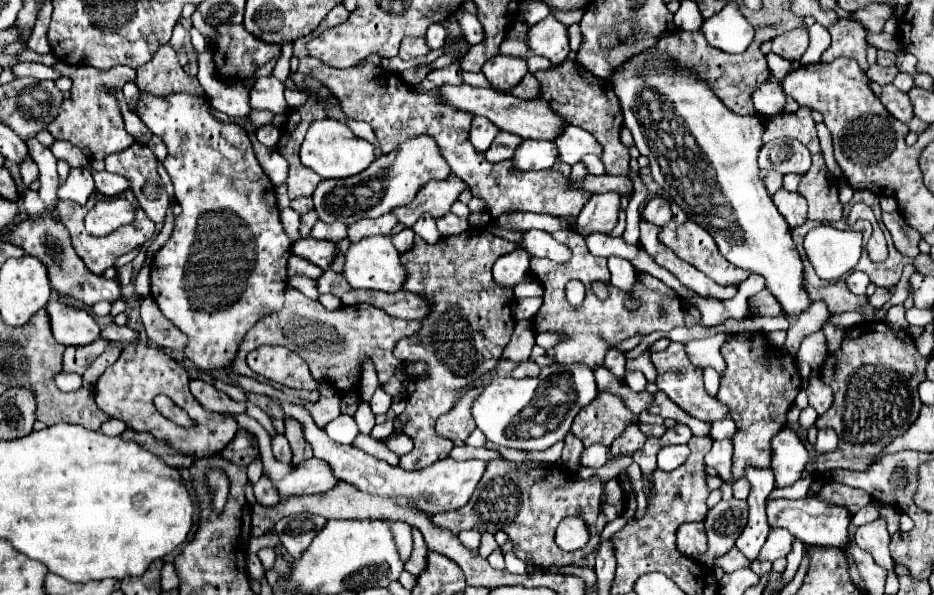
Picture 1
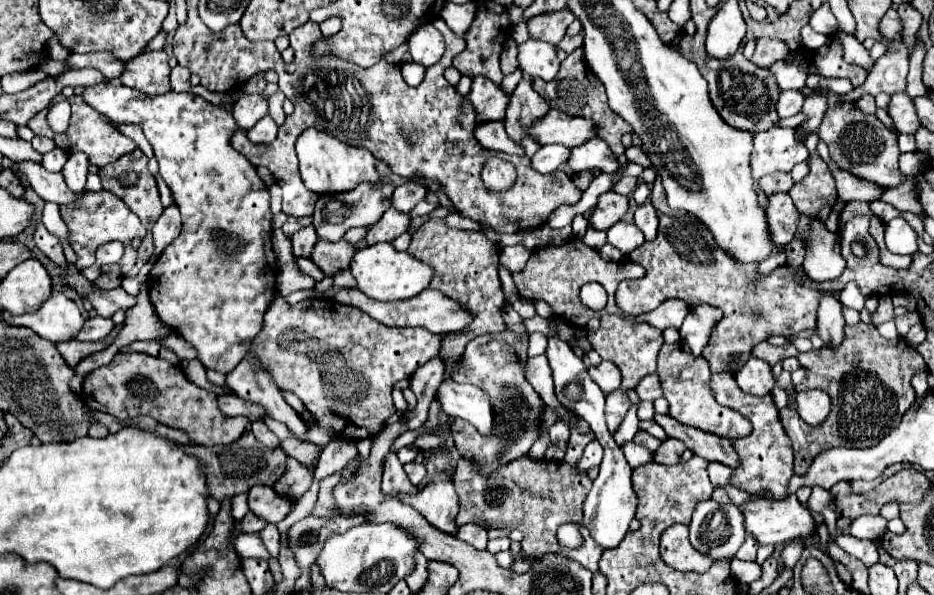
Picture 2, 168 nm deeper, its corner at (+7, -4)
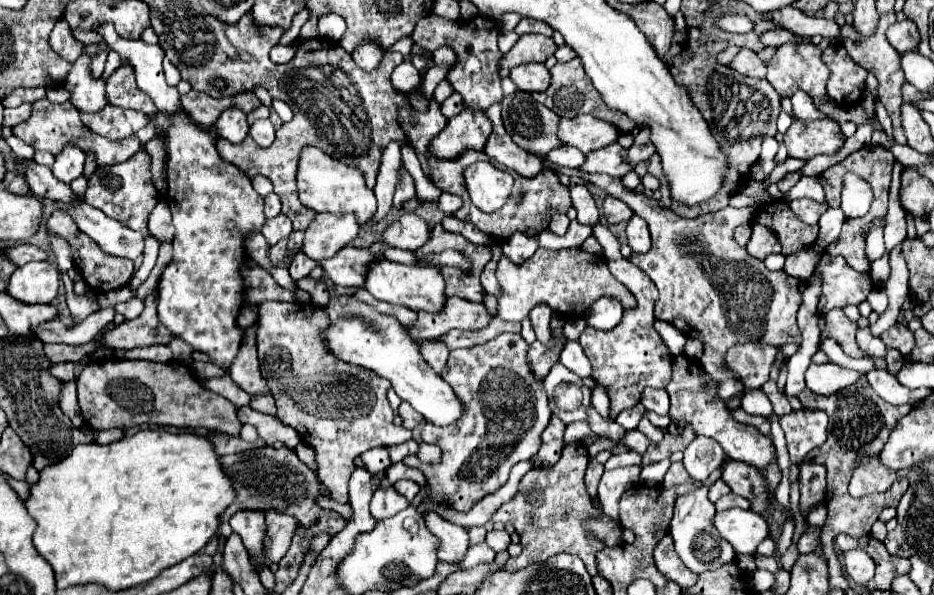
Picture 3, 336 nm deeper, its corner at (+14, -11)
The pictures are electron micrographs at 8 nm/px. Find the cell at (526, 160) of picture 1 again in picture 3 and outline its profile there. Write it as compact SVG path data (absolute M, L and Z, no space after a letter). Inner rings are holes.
M560 146L560 148L556 148L554 152L550 152L546 156L548 156L550 162L554 162L558 166L568 166L568 168L580 168L586 160L586 156L574 146Z

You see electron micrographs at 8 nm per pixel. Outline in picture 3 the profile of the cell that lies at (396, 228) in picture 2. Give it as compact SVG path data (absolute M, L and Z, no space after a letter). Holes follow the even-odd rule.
M404 214L388 226L382 240L388 246L398 246L404 250L418 250L430 240L428 224L416 214Z

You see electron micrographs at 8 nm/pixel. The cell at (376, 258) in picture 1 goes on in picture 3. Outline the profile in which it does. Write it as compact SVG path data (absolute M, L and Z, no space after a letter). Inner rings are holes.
M384 258L378 260L378 264L370 266L366 286L364 286L374 298L390 302L390 304L402 304L412 310L424 310L438 314L444 308L446 302L446 282L444 276L438 272L438 268L422 268L422 266L402 266L396 262L388 262Z

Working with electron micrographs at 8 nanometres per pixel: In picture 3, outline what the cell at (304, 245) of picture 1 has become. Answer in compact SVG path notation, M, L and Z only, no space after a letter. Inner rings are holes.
M346 246L342 248L342 252L338 252L338 256L322 260L322 268L334 284L362 288L366 282L366 272L376 260L378 258L368 248Z

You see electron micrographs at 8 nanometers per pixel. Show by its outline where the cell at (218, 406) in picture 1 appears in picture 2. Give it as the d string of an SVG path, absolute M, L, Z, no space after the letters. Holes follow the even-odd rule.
M219 395L217 401L219 401L221 413L227 415L227 417L243 415L243 417L247 417L249 421L265 417L265 413L261 413L261 407L259 407L259 405L253 405L253 403L249 403L249 401L241 401L237 395Z

